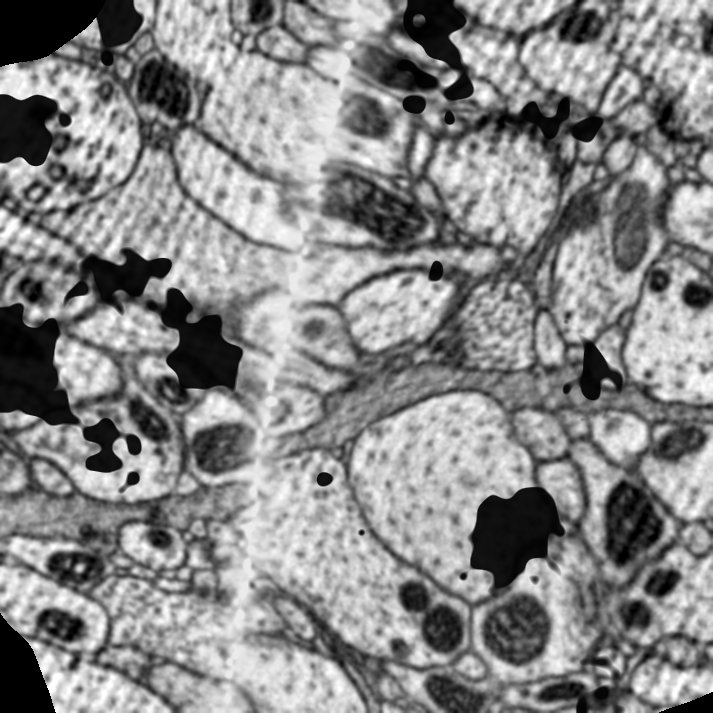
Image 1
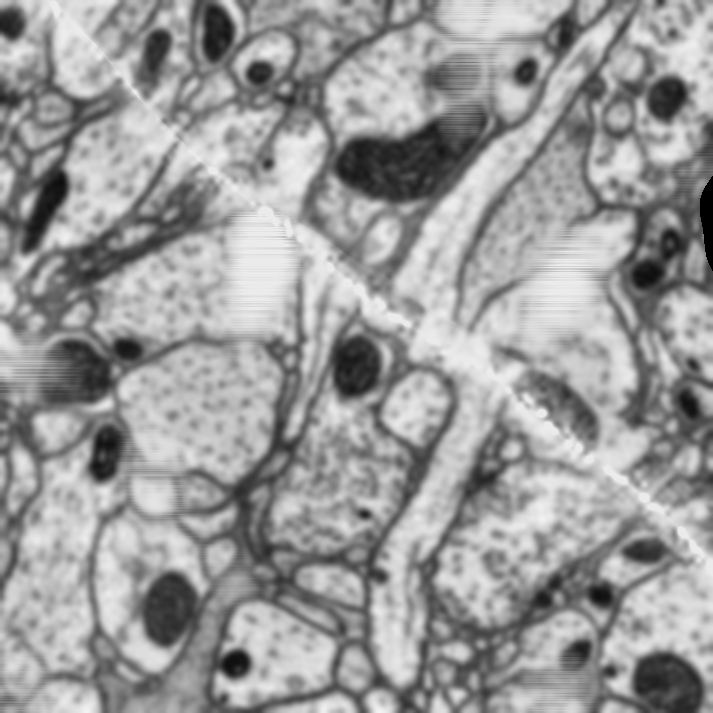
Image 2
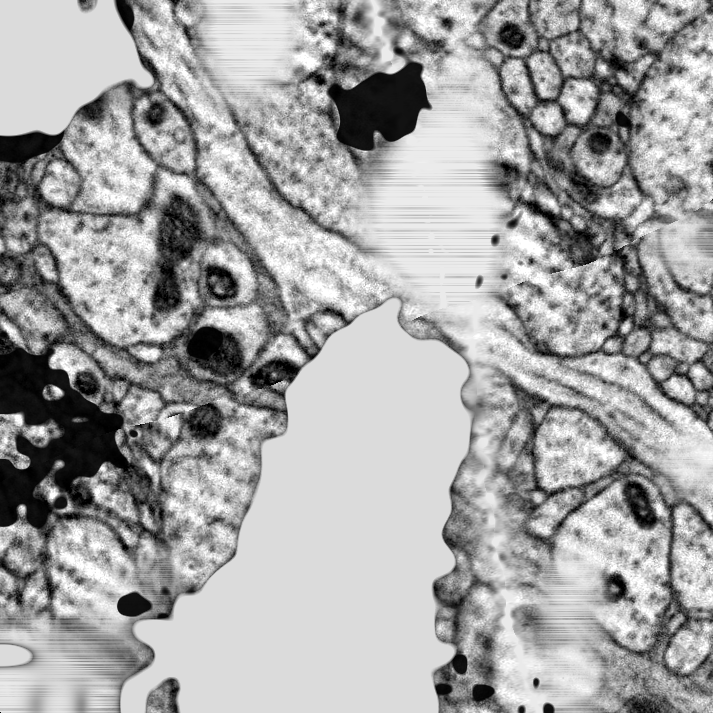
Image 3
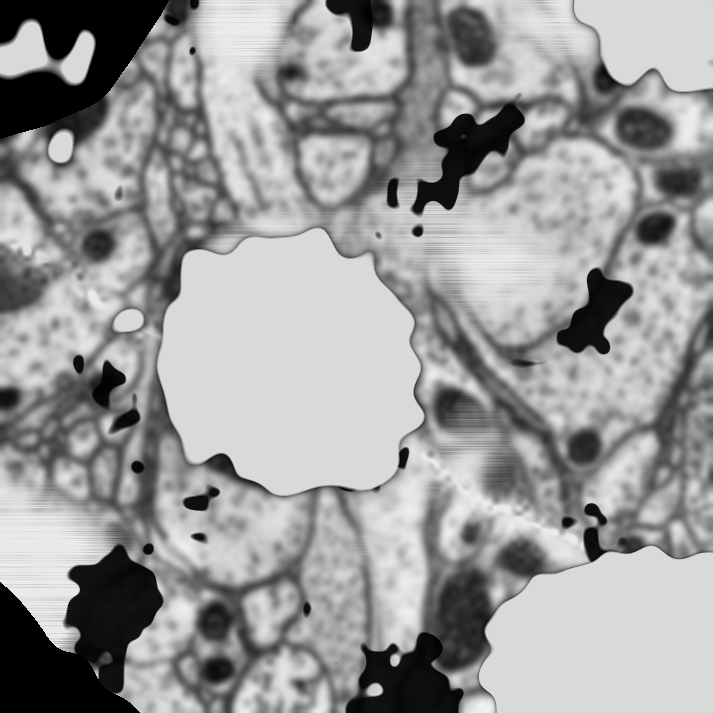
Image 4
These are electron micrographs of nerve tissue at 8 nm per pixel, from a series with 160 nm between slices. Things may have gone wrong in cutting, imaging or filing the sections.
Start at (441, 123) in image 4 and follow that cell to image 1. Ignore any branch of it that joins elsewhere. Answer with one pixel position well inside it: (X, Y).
(624, 434)

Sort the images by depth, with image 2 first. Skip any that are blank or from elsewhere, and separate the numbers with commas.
2, 4, 3, 1

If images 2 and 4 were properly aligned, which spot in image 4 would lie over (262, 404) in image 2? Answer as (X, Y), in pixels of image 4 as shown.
(487, 309)

